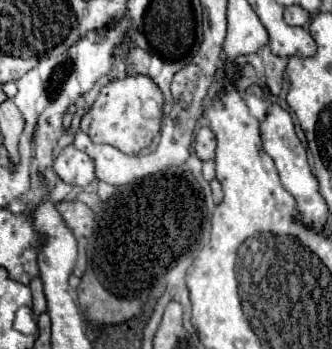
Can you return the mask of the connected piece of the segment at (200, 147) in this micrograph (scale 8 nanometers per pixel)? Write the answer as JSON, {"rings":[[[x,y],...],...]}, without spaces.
{"rings":[[[199,128],[195,134],[195,152],[201,160],[211,160],[215,156],[215,136],[209,128]]]}

